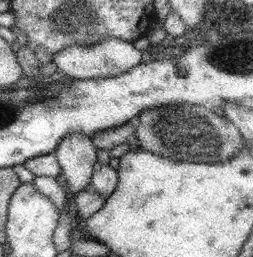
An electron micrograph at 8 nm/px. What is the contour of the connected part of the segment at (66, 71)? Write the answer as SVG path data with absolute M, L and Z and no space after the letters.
M112 37L105 38L101 43L93 47L76 45L57 51L52 56L51 62L56 65L56 76L64 76L73 79L90 79L120 75L132 67L140 64L142 52L134 47L132 42L121 41Z

